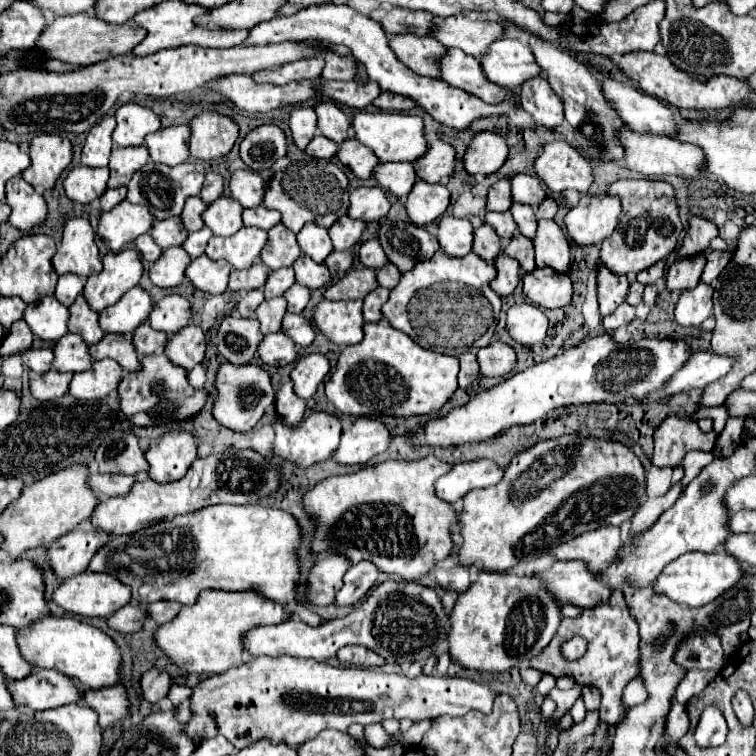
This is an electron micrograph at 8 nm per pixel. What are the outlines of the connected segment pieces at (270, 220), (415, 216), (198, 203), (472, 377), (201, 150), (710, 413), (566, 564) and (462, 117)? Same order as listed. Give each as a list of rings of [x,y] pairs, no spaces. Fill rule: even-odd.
[[[262,204],[256,208],[246,208],[242,212],[242,220],[244,226],[254,226],[254,228],[262,228],[262,230],[270,230],[272,226],[276,226],[280,222],[280,212],[278,210],[270,210],[264,208]]]
[[[416,180],[410,194],[406,196],[408,218],[418,226],[426,226],[444,214],[448,202],[450,202],[450,192],[446,190],[446,186]]]
[[[192,196],[192,198],[186,200],[184,210],[182,210],[182,224],[184,224],[184,228],[188,232],[196,232],[196,230],[200,230],[204,226],[204,222],[200,218],[204,208],[206,208],[206,204],[198,196]]]
[[[464,352],[460,354],[460,374],[458,374],[458,386],[460,388],[468,388],[472,382],[476,382],[476,378],[480,376],[478,370],[478,362],[476,362],[476,354],[472,352]]]
[[[214,110],[194,116],[188,126],[190,156],[198,160],[212,160],[228,154],[238,138],[236,122]]]
[[[724,406],[720,408],[700,408],[692,414],[694,420],[700,420],[700,418],[712,418],[713,421],[713,431],[719,435],[728,420],[728,412],[724,410]]]
[[[580,560],[556,562],[540,576],[546,582],[548,590],[552,590],[556,598],[560,598],[560,604],[570,602],[588,608],[598,606],[600,602],[608,602],[608,598],[612,596],[612,590],[602,584],[600,576]]]
[[[328,2],[328,6],[310,6],[308,10],[300,10],[300,14],[294,14],[294,16],[276,16],[272,20],[256,24],[250,30],[246,44],[248,46],[264,46],[264,44],[278,44],[278,42],[286,42],[286,40],[320,40],[320,42],[326,42],[332,46],[346,46],[356,56],[356,60],[360,60],[360,64],[368,72],[368,78],[378,82],[382,90],[410,96],[420,106],[424,106],[424,110],[434,120],[438,120],[446,126],[452,126],[452,128],[458,128],[458,130],[468,128],[476,118],[498,116],[498,114],[508,112],[510,108],[516,108],[516,106],[512,106],[512,102],[486,104],[484,100],[476,98],[474,94],[454,88],[444,80],[414,74],[412,70],[408,70],[408,66],[404,66],[394,56],[382,26],[378,22],[374,22],[370,16],[362,16],[360,12],[352,10],[350,6],[336,6],[336,4]]]

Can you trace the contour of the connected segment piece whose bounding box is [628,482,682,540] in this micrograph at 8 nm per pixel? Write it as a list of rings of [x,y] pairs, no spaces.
[[[676,482],[676,484],[670,486],[670,490],[668,490],[664,496],[660,496],[660,498],[648,498],[648,500],[640,506],[640,510],[634,514],[634,518],[632,518],[632,528],[630,528],[630,536],[628,536],[628,538],[630,538],[630,540],[636,538],[638,534],[642,534],[642,532],[646,530],[646,526],[652,528],[652,526],[656,524],[658,516],[660,516],[664,510],[668,510],[668,508],[680,498],[680,494],[682,494],[682,482]]]

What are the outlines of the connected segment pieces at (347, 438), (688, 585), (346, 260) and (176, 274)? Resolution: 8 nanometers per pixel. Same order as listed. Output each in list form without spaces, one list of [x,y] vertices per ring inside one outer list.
[[[358,418],[344,428],[334,458],[342,464],[366,464],[370,458],[388,450],[390,442],[392,434],[380,420]]]
[[[688,552],[680,558],[676,558],[676,562],[670,562],[660,572],[654,588],[656,588],[656,592],[666,594],[672,602],[698,608],[708,602],[714,602],[718,596],[722,596],[724,592],[728,592],[742,580],[744,580],[744,566],[732,554],[728,554],[728,552],[708,552],[708,554],[706,552]]]
[[[332,250],[328,254],[328,258],[324,260],[324,266],[330,270],[330,272],[348,272],[350,266],[352,266],[352,252],[336,252]]]
[[[168,248],[160,254],[160,258],[150,268],[150,280],[154,286],[172,288],[178,286],[184,278],[184,270],[190,264],[188,254],[178,248]]]

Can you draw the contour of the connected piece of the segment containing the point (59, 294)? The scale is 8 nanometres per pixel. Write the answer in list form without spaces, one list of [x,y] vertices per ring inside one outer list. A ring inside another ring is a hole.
[[[62,274],[58,278],[54,296],[56,296],[56,300],[60,304],[64,304],[68,308],[68,306],[72,306],[76,296],[82,294],[82,288],[84,288],[84,280],[80,276],[76,276],[76,274]]]

